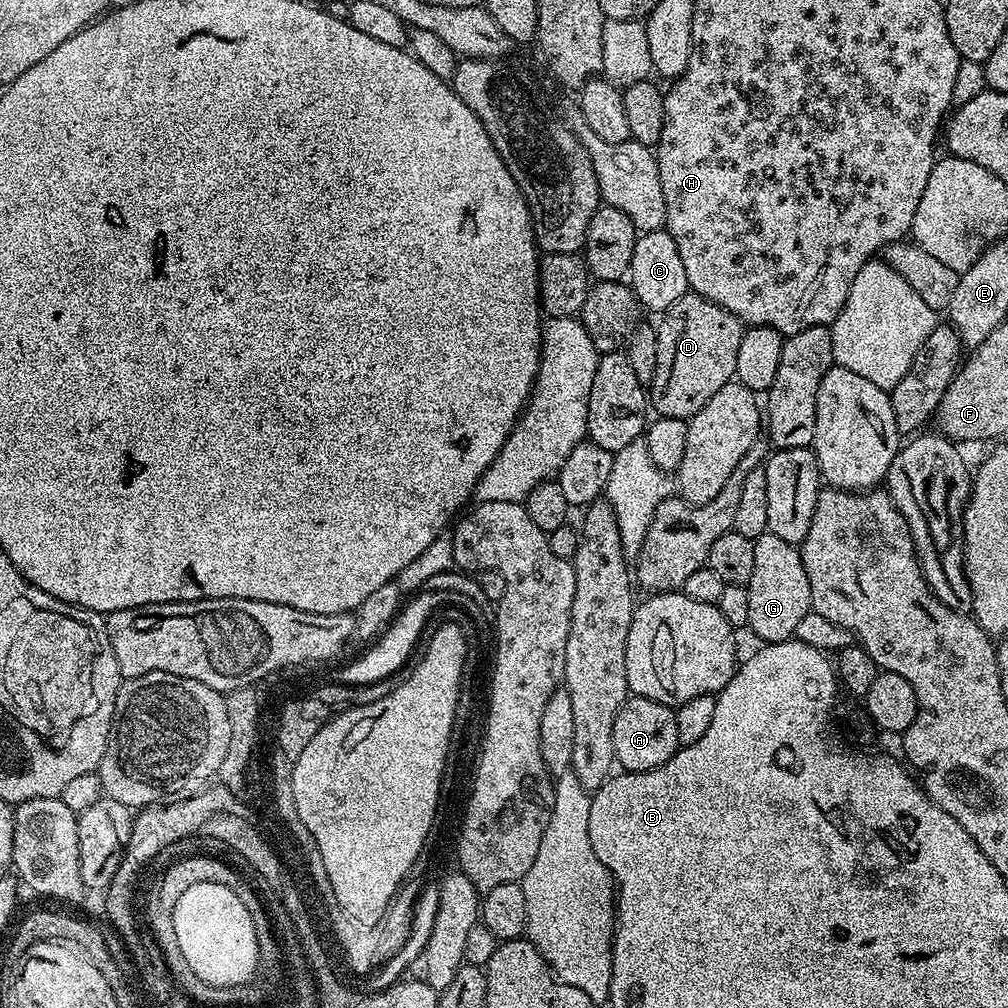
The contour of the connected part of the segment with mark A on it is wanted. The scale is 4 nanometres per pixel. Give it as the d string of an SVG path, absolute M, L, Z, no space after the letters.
M629 695L614 718L616 764L625 772L645 772L662 766L681 747L673 705L654 702L645 696Z

